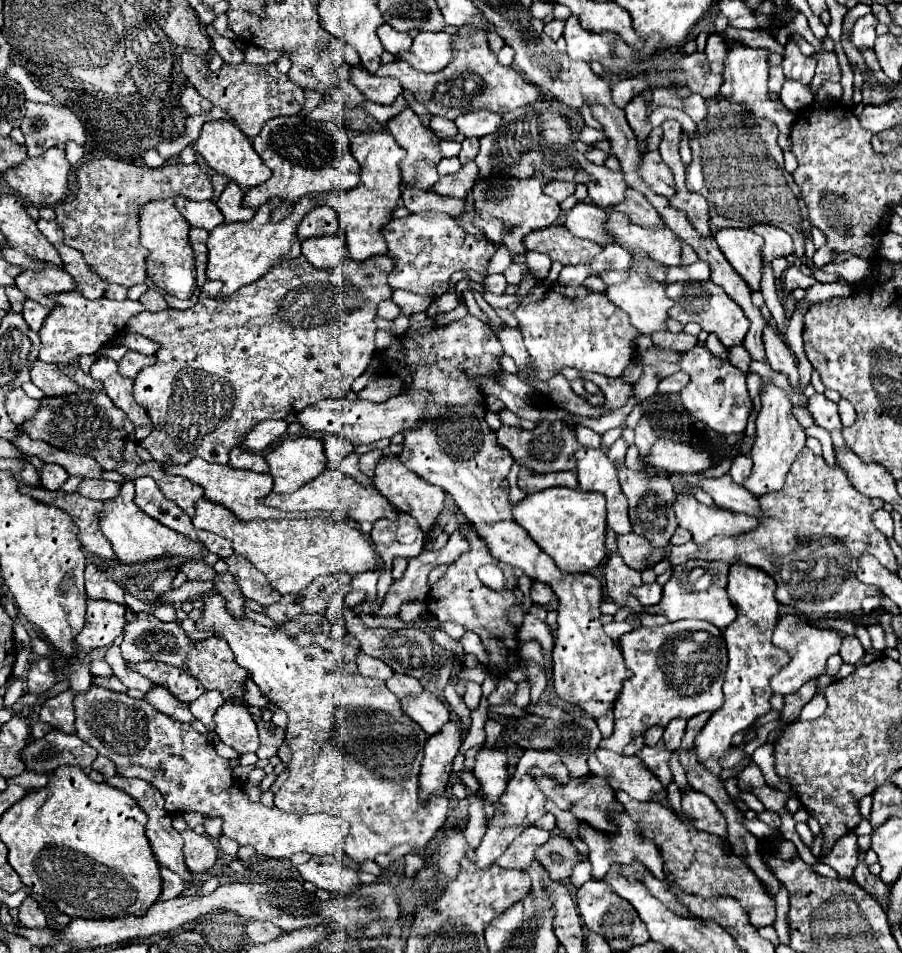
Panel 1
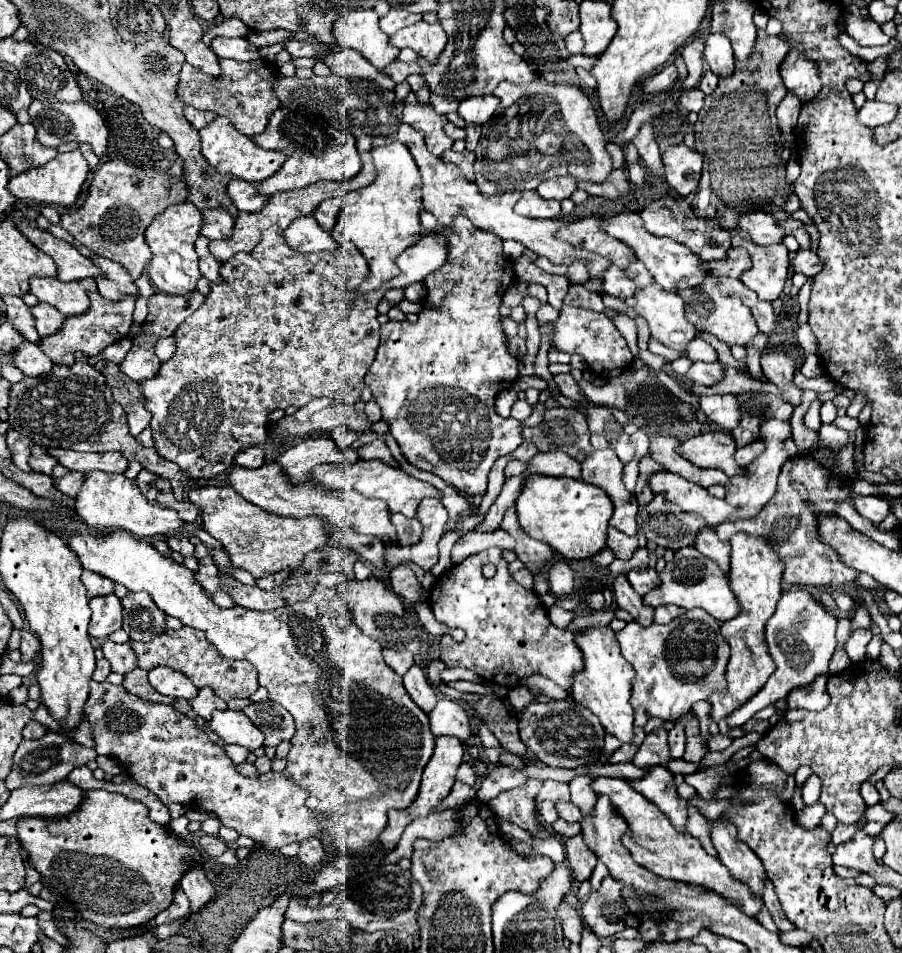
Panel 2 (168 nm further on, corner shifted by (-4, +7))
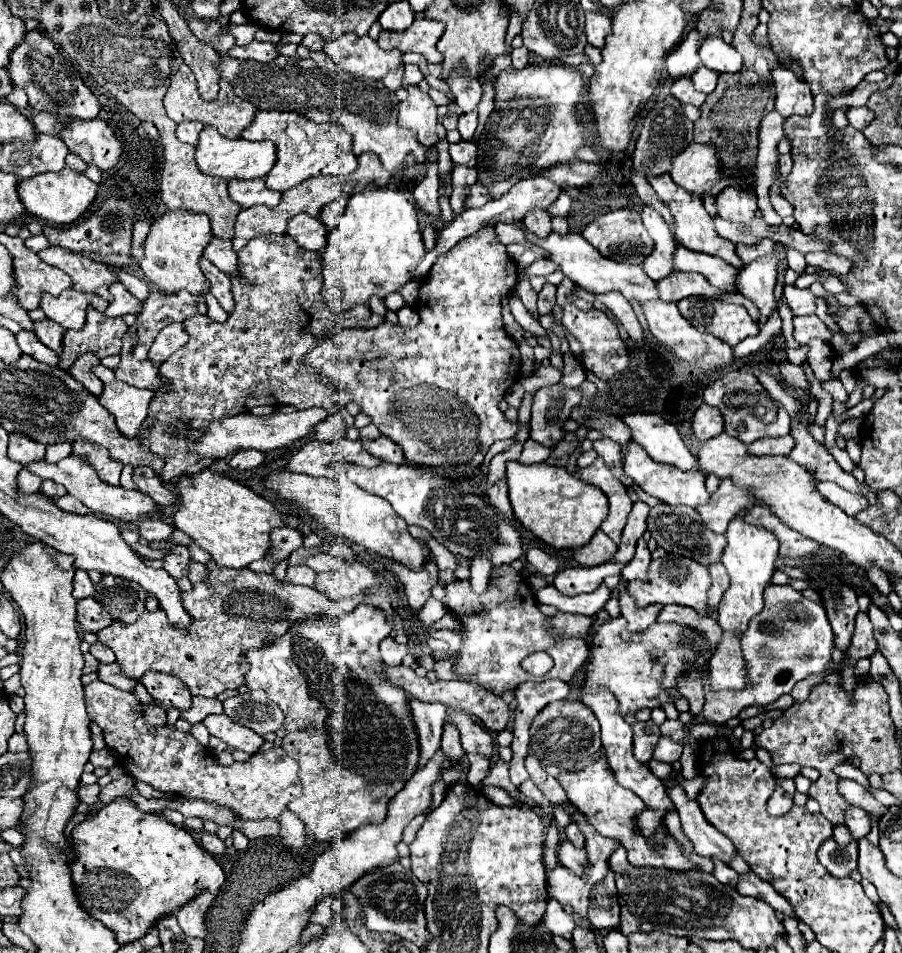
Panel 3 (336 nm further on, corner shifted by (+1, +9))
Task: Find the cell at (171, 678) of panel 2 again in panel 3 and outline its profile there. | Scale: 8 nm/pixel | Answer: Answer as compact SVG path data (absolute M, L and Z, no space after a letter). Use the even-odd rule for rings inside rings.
M152 671L146 673L140 683L148 689L148 693L154 697L154 701L158 701L160 707L184 711L192 703L190 689L180 679L174 679L172 675Z

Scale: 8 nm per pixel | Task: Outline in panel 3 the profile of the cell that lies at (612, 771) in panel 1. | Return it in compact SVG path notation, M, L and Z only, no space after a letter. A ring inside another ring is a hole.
M676 785L674 789L668 789L668 795L676 803L676 809L678 809L678 815L682 821L682 829L684 829L686 837L694 843L694 851L702 857L720 859L722 863L730 865L730 861L736 855L734 843L724 833L716 831L714 825L710 825L706 821L698 803L690 801L680 785Z

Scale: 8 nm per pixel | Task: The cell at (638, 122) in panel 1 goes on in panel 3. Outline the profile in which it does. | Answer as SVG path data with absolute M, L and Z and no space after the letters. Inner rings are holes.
M662 175L662 177L658 178L648 177L648 181L658 195L658 198L662 199L664 203L668 203L668 207L670 207L674 219L676 219L672 231L674 231L674 235L680 239L680 243L682 243L686 249L722 257L724 261L728 261L728 263L734 265L736 269L742 269L742 267L744 267L742 259L736 255L736 245L734 245L732 241L728 241L728 239L718 237L718 233L714 231L712 217L710 217L708 211L704 209L704 203L702 203L702 197L700 197L700 195L690 195L690 191L682 191L682 187L678 187L678 185L670 179L670 175Z

